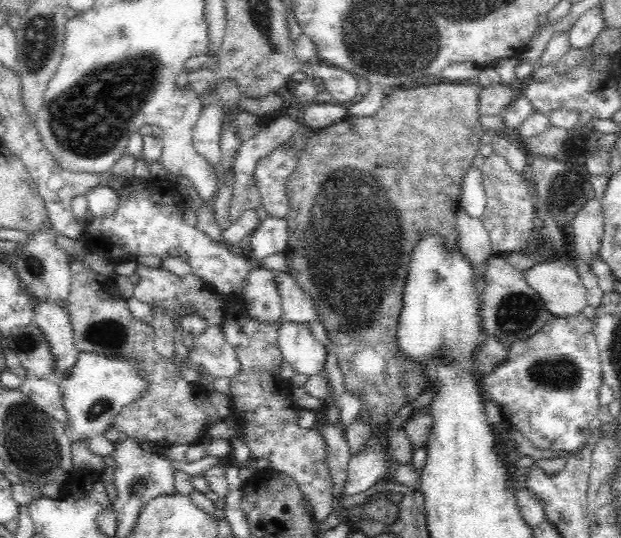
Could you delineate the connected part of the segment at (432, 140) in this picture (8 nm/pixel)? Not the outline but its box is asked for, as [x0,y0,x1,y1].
[285,81,487,484]

